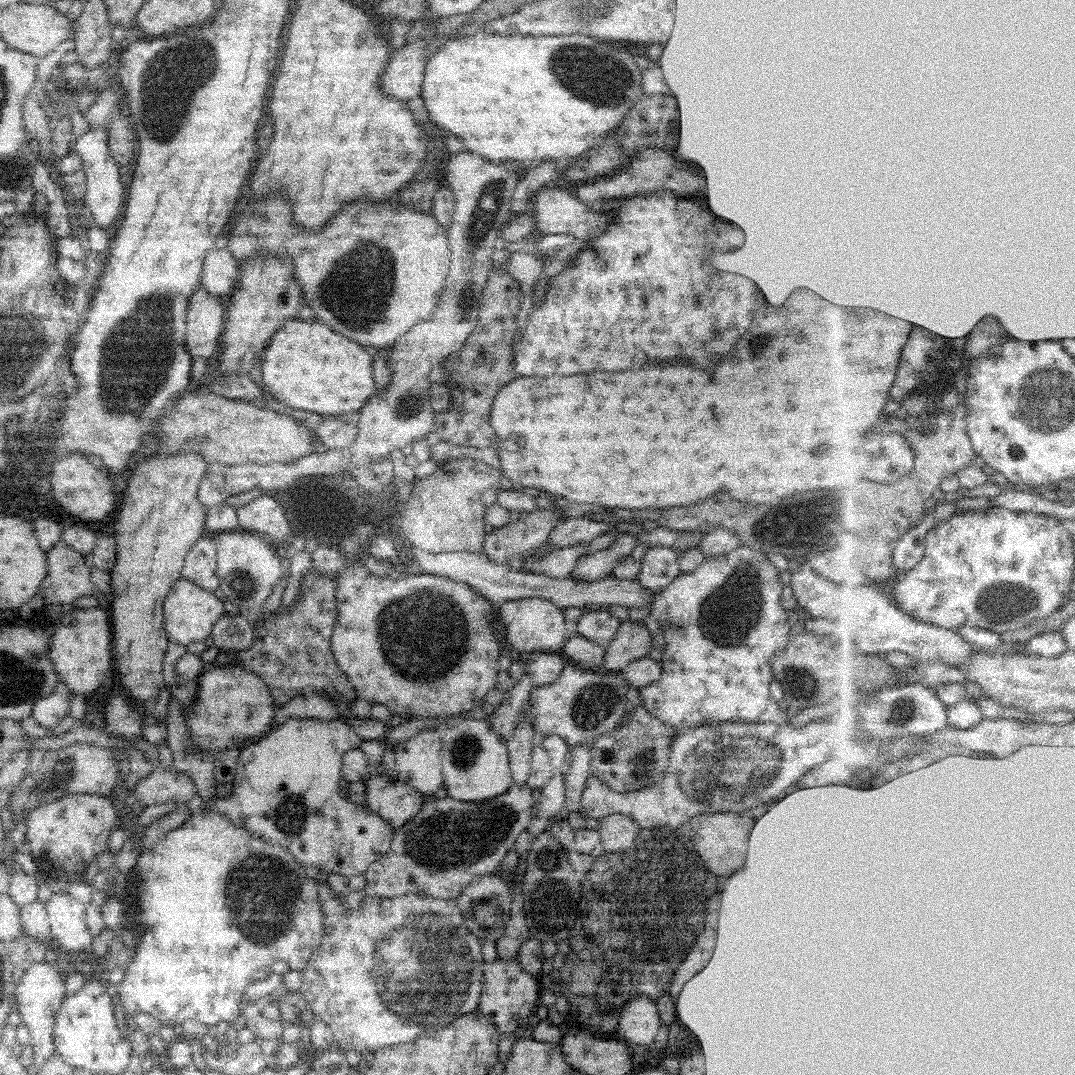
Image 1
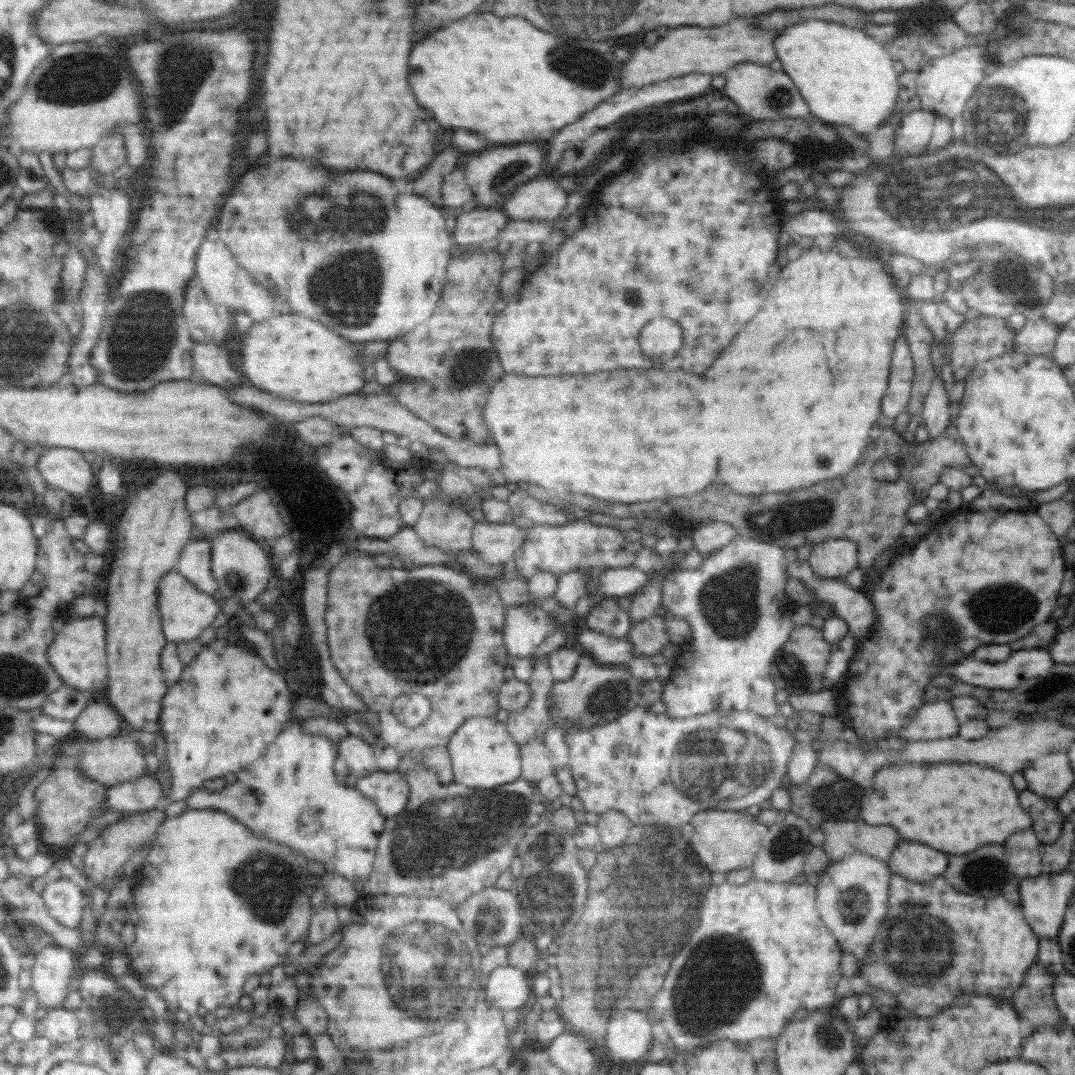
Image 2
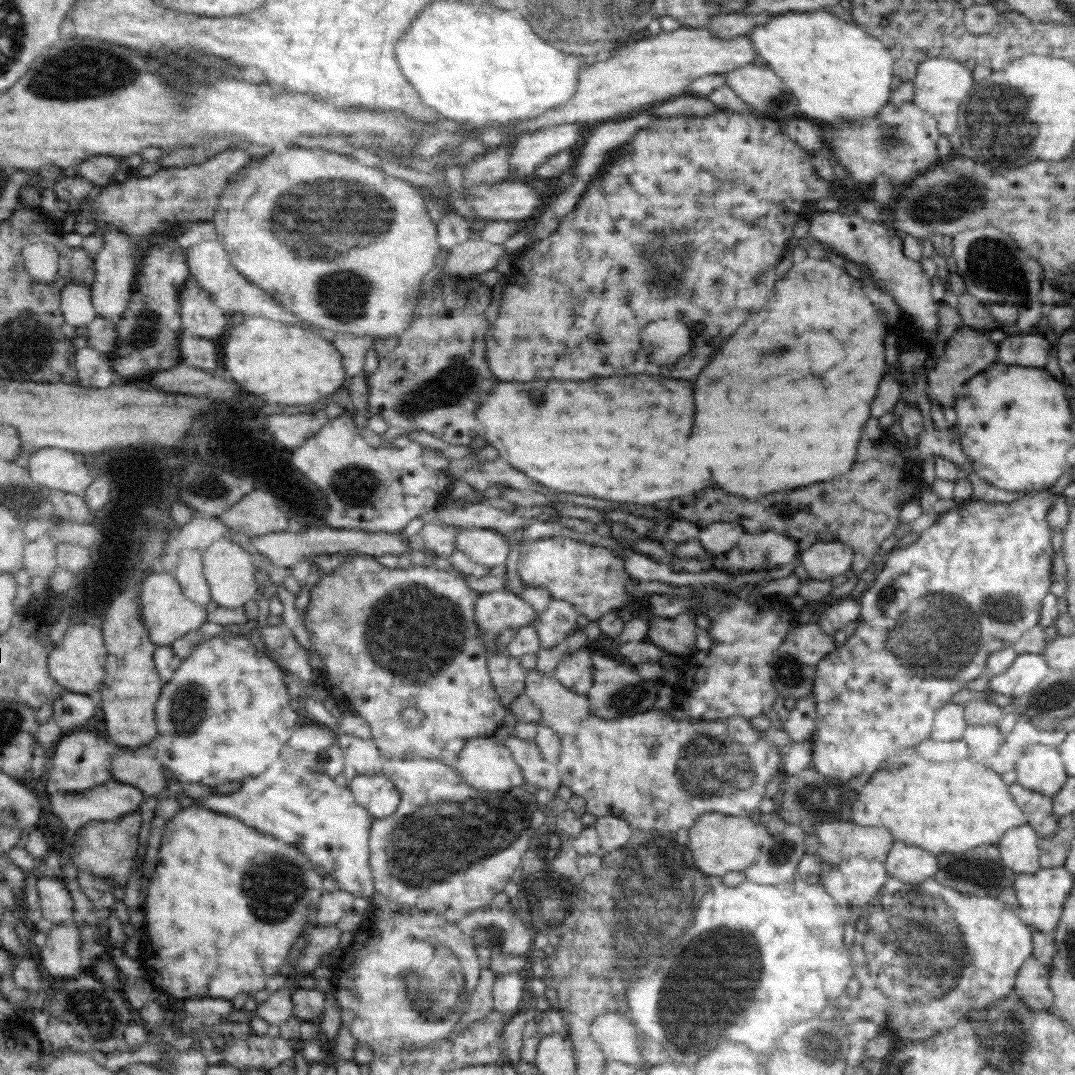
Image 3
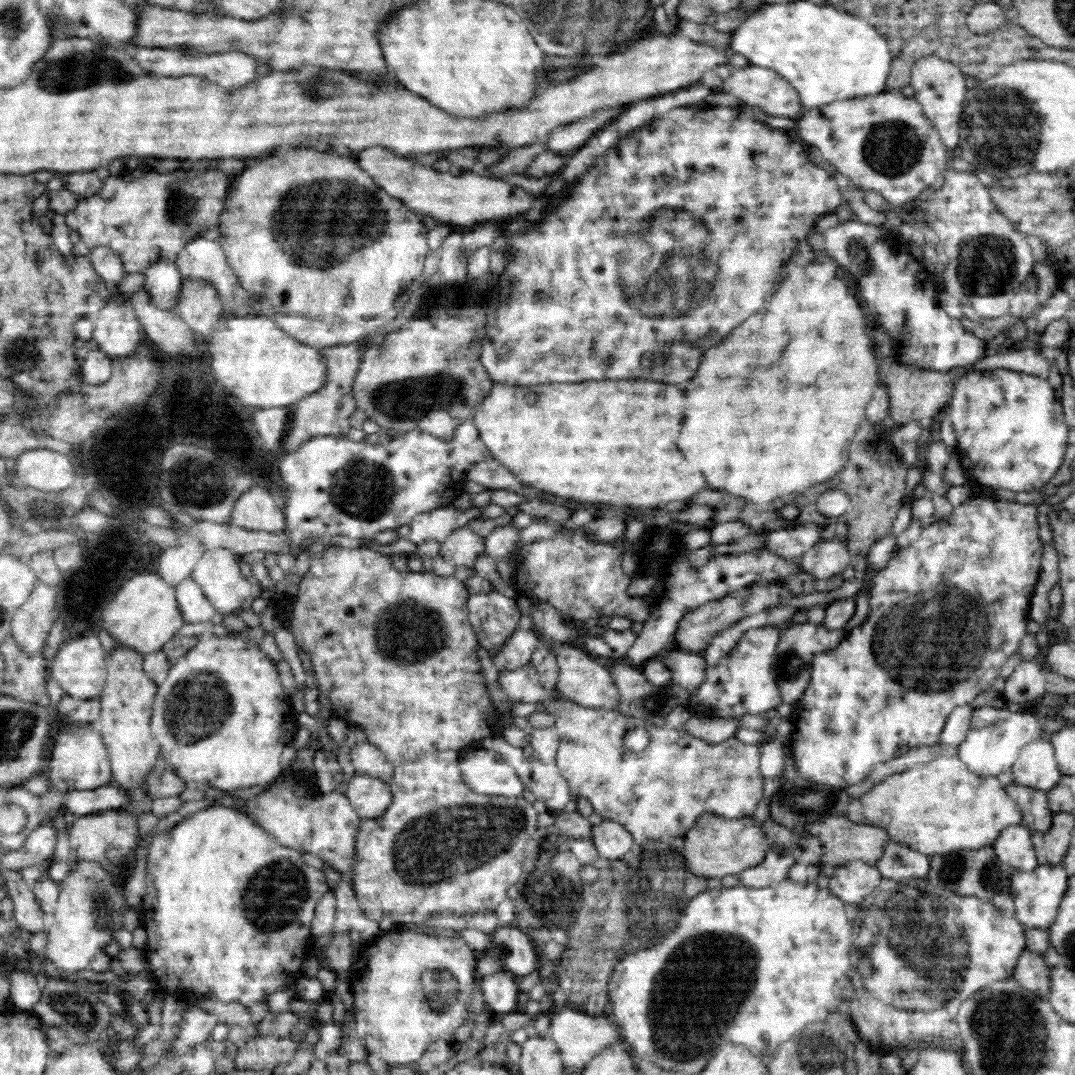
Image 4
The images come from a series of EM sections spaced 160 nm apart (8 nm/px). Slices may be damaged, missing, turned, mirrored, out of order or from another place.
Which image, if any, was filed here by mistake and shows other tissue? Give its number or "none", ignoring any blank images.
none

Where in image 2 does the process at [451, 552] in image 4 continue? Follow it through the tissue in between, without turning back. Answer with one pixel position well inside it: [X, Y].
[495, 543]

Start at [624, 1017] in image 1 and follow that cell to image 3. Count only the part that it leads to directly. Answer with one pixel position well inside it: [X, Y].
[620, 1039]

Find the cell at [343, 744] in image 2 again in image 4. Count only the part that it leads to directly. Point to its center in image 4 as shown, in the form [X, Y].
[366, 759]

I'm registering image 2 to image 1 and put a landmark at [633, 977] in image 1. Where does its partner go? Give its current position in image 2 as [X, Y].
[633, 969]

